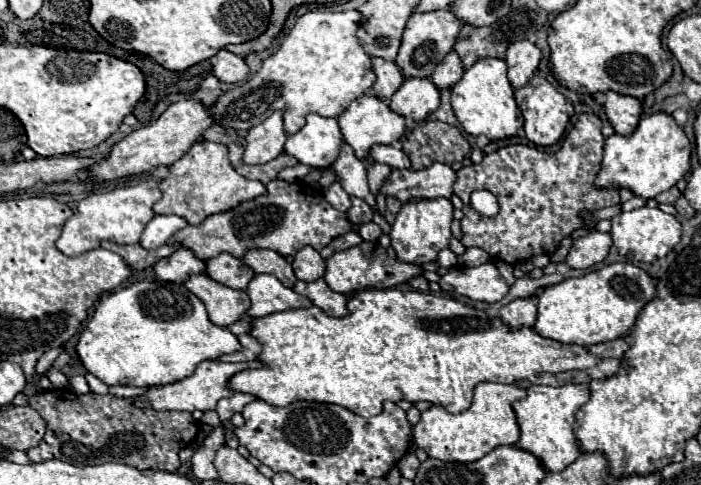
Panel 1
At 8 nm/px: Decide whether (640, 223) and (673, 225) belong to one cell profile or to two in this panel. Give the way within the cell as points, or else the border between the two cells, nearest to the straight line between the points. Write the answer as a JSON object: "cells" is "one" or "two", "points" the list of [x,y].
{"cells":"one","points":[[655,224]]}

